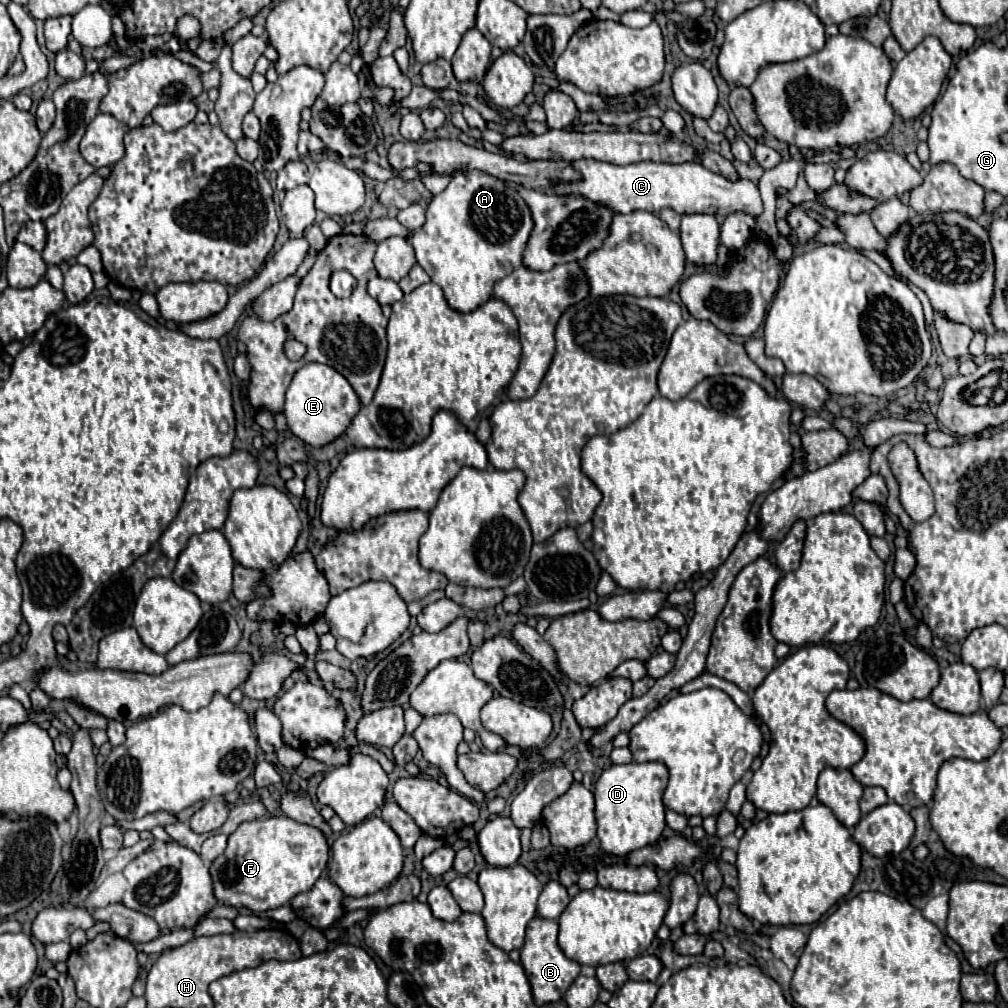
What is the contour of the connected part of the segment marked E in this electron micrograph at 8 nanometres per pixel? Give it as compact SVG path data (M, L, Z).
M306 363L304 367L300 367L286 391L284 415L288 421L288 429L312 447L322 447L344 433L358 411L360 399L350 383L336 369L322 363Z

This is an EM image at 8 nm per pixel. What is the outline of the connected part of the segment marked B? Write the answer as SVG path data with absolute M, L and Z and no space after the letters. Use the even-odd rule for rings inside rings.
M534 917L528 923L526 929L526 941L524 947L520 949L520 963L526 971L526 977L532 985L532 995L536 1005L546 1005L552 1001L560 1001L570 987L570 983L580 975L580 965L576 961L570 961L558 947L558 923L544 919L544 917Z

